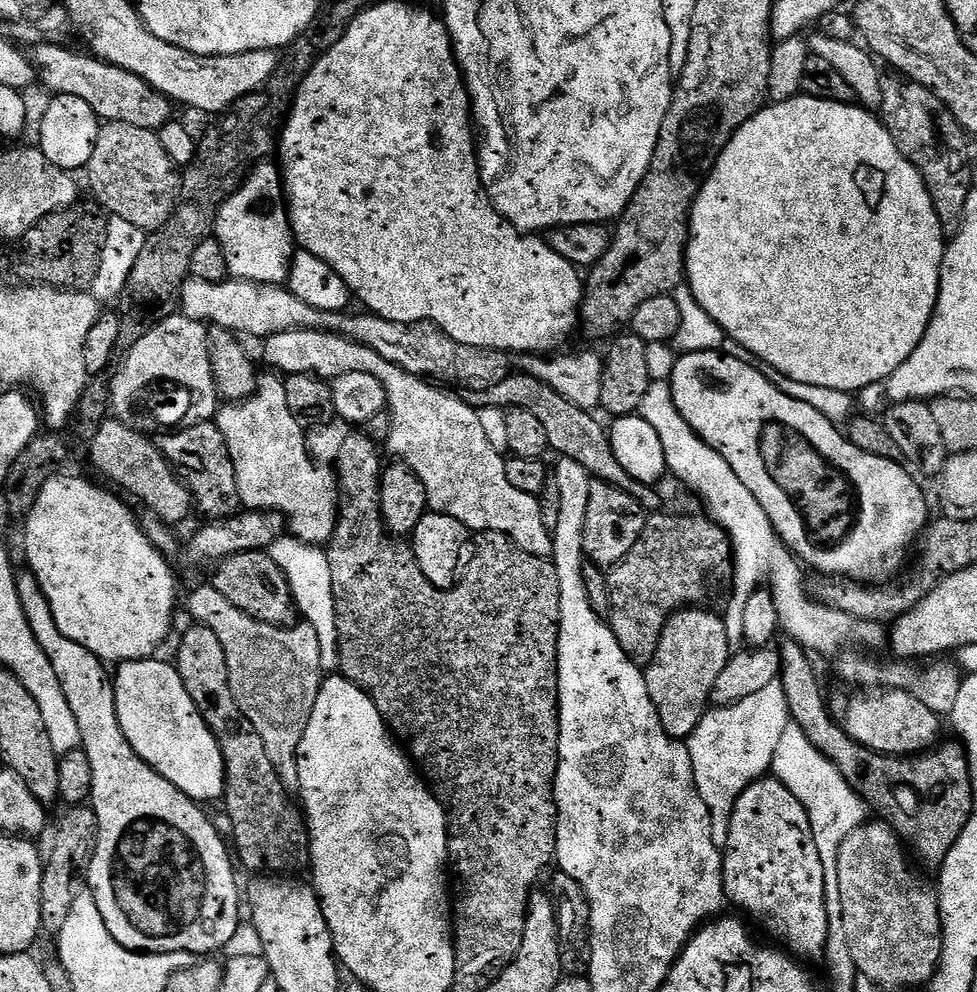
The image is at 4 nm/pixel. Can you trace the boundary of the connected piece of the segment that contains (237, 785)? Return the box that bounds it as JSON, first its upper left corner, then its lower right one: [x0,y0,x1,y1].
[174,624,312,874]

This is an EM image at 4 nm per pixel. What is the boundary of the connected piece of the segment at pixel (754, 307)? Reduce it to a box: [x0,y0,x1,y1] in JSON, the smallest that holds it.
[686,94,946,394]

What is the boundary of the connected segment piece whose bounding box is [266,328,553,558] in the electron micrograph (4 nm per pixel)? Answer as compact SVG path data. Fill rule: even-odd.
M295 328L279 332L267 337L268 360L276 368L281 368L281 373L311 372L320 374L332 372L361 372L374 374L378 382L386 390L388 407L386 411L392 416L392 428L386 441L386 448L393 452L399 463L406 464L426 486L426 498L431 511L441 512L450 518L458 518L462 526L468 528L469 533L501 532L506 534L519 548L526 550L526 554L543 556L552 555L553 533L542 522L540 501L535 495L523 493L517 487L510 486L506 478L505 457L490 442L486 442L486 434L482 425L478 423L478 411L468 403L467 399L451 396L443 387L429 382L427 379L404 372L398 366L386 362L382 354L370 350L370 346L362 346L336 332L323 332L317 328Z

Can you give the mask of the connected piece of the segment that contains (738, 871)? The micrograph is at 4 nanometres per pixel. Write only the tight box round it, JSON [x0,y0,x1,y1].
[722,774,828,961]

